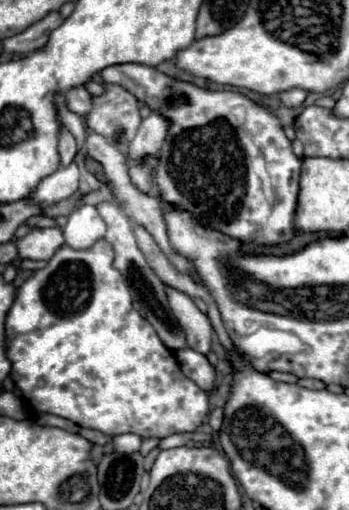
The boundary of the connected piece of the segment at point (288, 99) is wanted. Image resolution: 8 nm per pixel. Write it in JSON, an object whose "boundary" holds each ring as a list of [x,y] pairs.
{"boundary":[[[292,88],[292,90],[286,90],[280,94],[280,100],[286,108],[300,108],[306,100],[306,92],[300,90],[300,88]]]}

